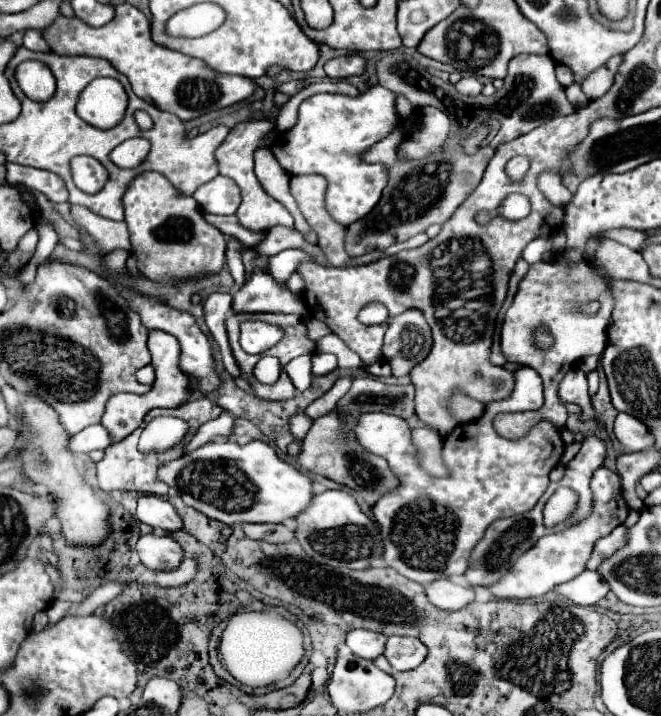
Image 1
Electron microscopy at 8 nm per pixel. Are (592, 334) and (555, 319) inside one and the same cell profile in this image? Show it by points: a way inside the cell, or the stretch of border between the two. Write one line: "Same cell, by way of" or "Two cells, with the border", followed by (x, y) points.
Same cell, by way of (573, 332)

